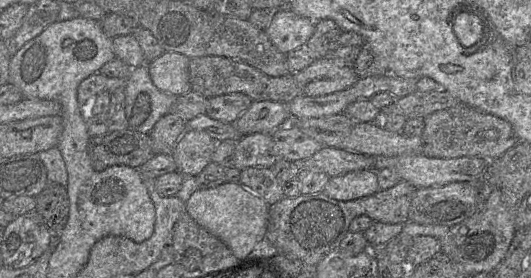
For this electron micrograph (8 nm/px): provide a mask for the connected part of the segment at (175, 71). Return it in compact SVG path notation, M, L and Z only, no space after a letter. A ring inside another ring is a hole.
M165 51L146 64L152 82L159 90L180 96L191 91L189 61L190 58L181 53Z

